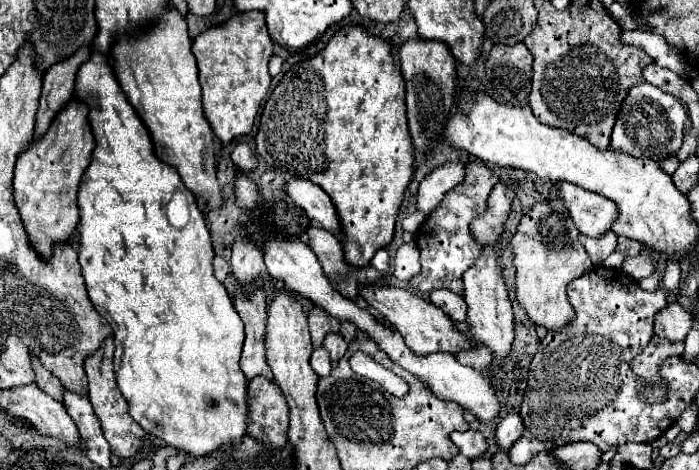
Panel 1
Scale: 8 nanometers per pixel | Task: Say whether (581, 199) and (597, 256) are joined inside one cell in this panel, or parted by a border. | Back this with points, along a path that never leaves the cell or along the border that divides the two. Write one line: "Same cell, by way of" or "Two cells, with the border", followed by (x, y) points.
Two cells, with the border (581, 234), (585, 234), (586, 236), (592, 238), (597, 238), (603, 236), (606, 232), (611, 231)

